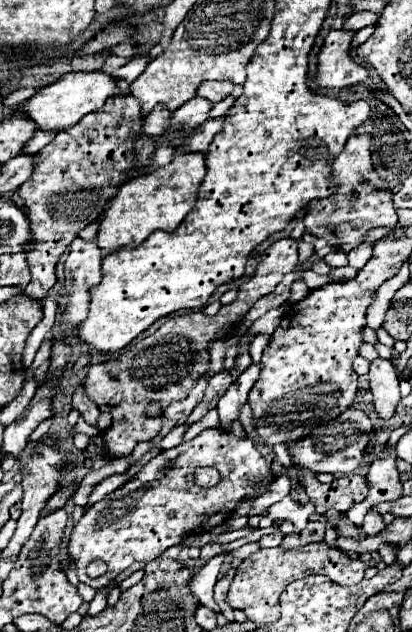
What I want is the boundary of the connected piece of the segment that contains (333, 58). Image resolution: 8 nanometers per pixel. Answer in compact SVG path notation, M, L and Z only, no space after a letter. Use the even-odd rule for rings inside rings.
M333 30L325 36L317 64L317 84L321 88L345 88L363 82L369 72L367 68L353 62L349 56L353 32Z

